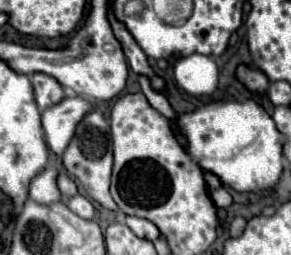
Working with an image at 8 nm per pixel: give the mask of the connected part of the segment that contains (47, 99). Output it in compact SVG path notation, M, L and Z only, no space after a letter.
M32 74L30 76L30 82L34 86L34 94L36 94L36 102L40 108L48 108L48 106L54 106L58 104L60 100L64 100L64 90L60 86L58 80L54 80L52 76L48 74Z

